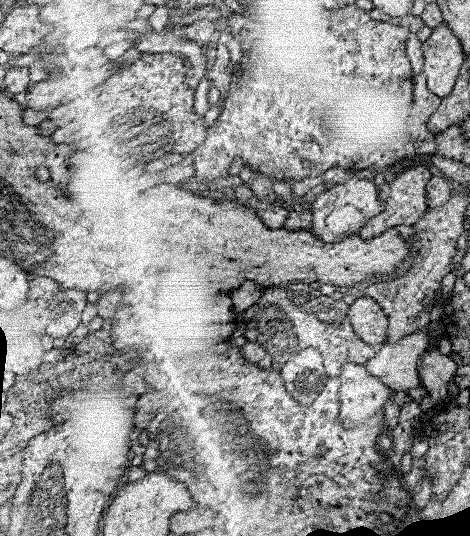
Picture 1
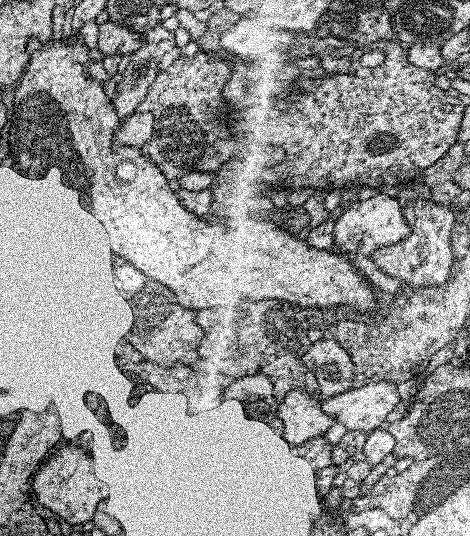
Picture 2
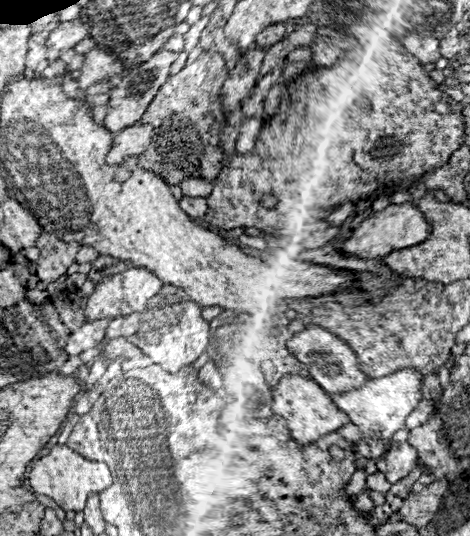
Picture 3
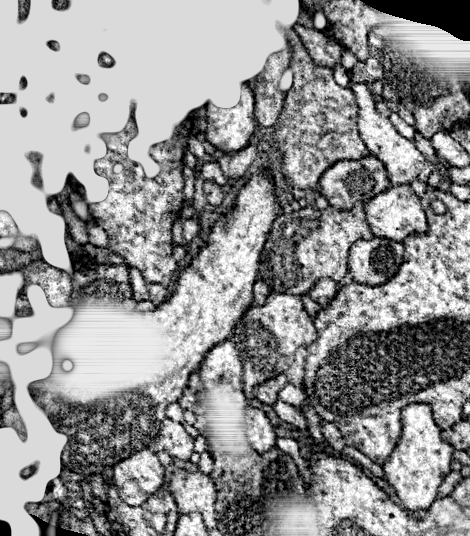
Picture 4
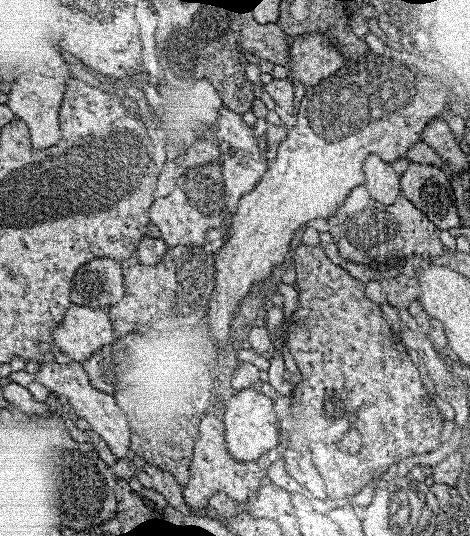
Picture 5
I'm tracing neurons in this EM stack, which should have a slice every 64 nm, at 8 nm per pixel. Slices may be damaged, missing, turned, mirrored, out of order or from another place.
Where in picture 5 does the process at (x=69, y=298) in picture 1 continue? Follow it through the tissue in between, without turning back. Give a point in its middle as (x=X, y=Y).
(x=281, y=93)

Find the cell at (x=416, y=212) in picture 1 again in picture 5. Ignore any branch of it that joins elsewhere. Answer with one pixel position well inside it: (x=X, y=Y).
(x=211, y=470)

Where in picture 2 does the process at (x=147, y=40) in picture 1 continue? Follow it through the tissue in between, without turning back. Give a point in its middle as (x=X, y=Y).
(x=250, y=81)

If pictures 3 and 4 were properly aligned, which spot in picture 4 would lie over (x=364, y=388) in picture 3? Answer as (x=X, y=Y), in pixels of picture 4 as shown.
(x=381, y=164)

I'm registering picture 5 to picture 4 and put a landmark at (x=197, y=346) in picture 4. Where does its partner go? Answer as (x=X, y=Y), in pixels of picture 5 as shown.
(x=269, y=188)

